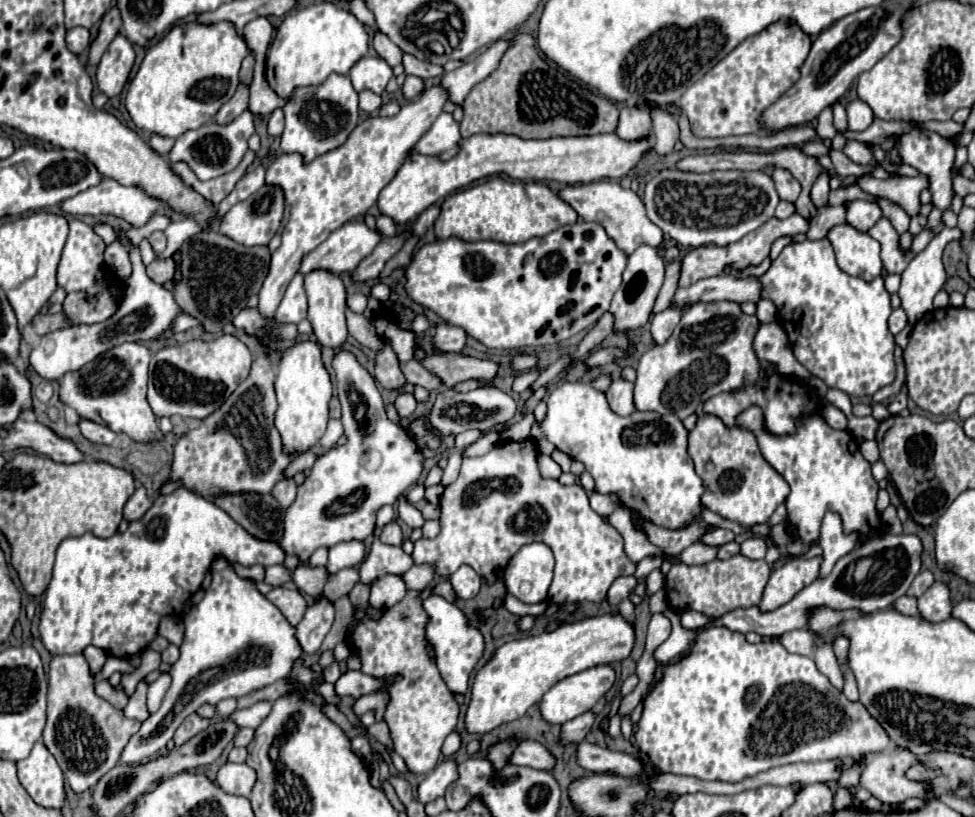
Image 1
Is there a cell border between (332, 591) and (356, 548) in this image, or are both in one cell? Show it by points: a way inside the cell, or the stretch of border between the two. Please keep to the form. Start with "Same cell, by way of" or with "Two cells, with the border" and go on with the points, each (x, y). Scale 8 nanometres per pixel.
Two cells, with the border (329, 574), (336, 574), (338, 573), (338, 571), (341, 571), (342, 569), (358, 568)

